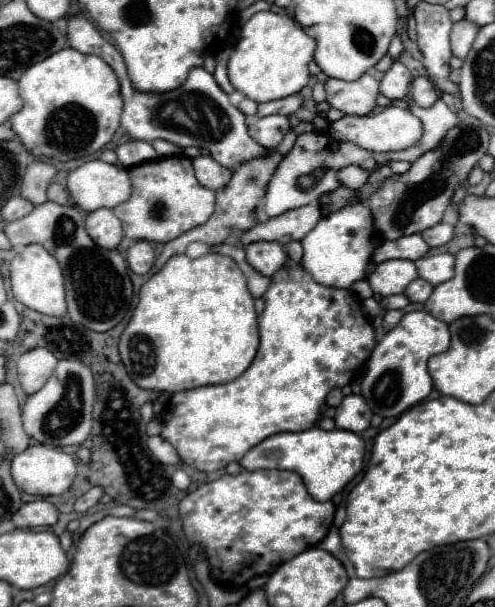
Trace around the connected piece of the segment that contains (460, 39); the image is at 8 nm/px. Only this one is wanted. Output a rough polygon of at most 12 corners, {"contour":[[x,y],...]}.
{"contour":[[466,19],[454,23],[450,45],[464,59],[478,27]]}

